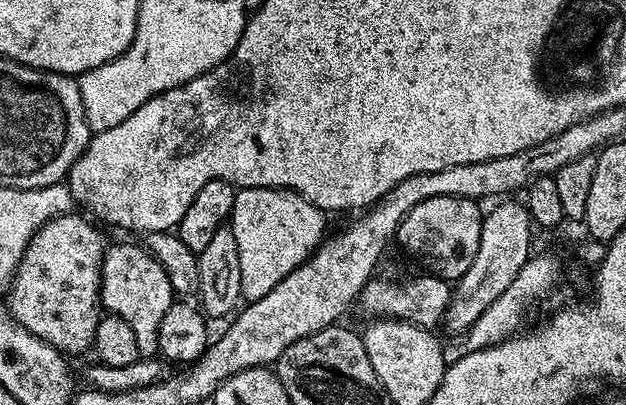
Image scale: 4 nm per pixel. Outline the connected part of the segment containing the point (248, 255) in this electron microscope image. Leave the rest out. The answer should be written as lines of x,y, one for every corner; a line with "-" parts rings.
257,186
256,203
252,206
252,222
231,223
234,240
238,240
238,264
242,264
243,297
251,300
266,296
294,268
307,260
308,255
325,237
325,211
319,210
310,200
293,190
281,190
279,186

